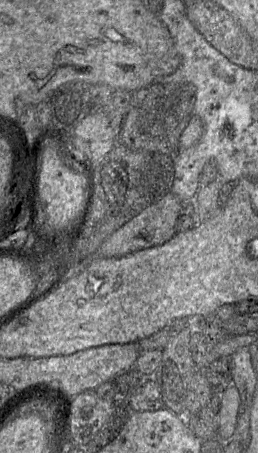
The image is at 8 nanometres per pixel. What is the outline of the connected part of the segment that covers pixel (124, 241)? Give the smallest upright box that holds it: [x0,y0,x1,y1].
[98,193,183,257]

